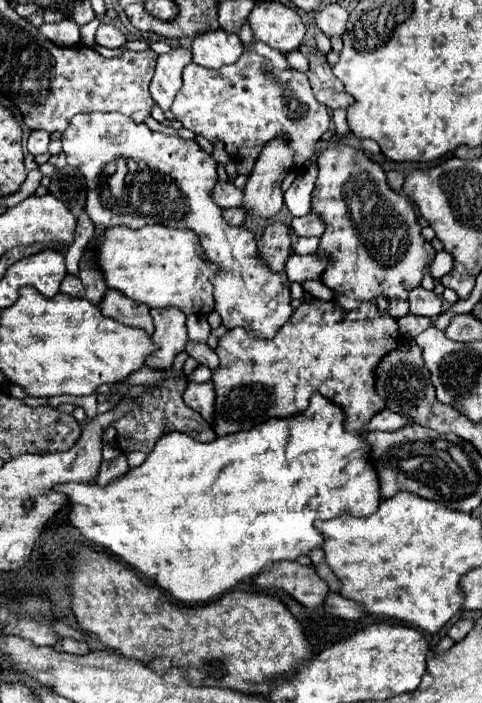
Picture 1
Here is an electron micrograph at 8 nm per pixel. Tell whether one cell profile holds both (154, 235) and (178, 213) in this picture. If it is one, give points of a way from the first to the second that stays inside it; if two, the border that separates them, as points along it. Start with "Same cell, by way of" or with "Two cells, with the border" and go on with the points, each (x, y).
Two cells, with the border (100, 230), (113, 228), (114, 226), (140, 229), (154, 224), (192, 230), (192, 232), (198, 235), (204, 254), (209, 260)

